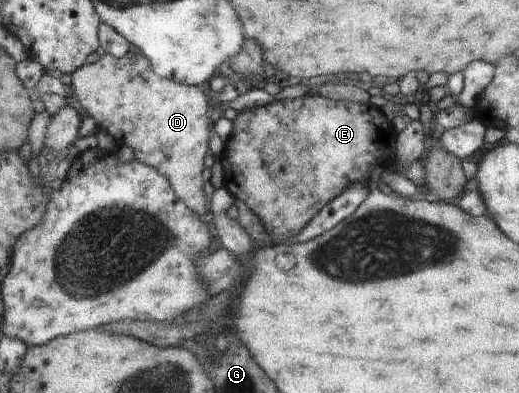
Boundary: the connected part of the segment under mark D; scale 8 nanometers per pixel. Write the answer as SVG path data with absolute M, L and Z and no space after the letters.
M139 49L129 52L124 58L105 54L95 63L86 63L72 74L70 94L85 114L96 120L98 130L107 131L116 139L117 146L127 145L134 150L139 161L149 164L166 174L174 185L178 196L198 214L205 214L208 202L203 195L203 161L207 155L207 141L212 131L207 123L207 101L198 86L160 76L154 63Z

